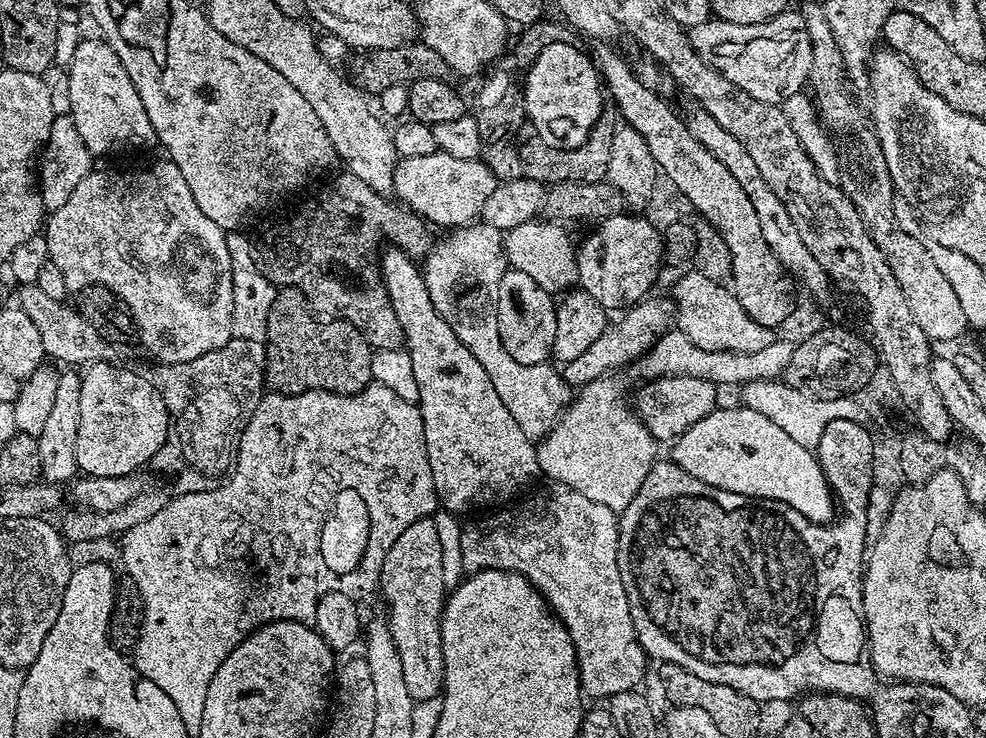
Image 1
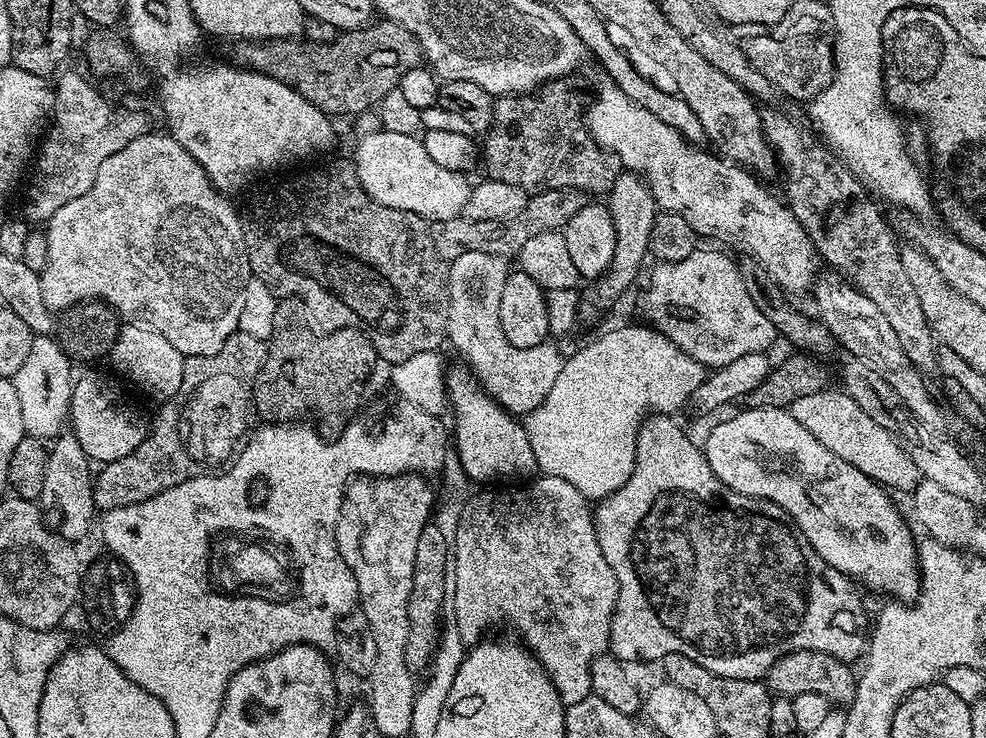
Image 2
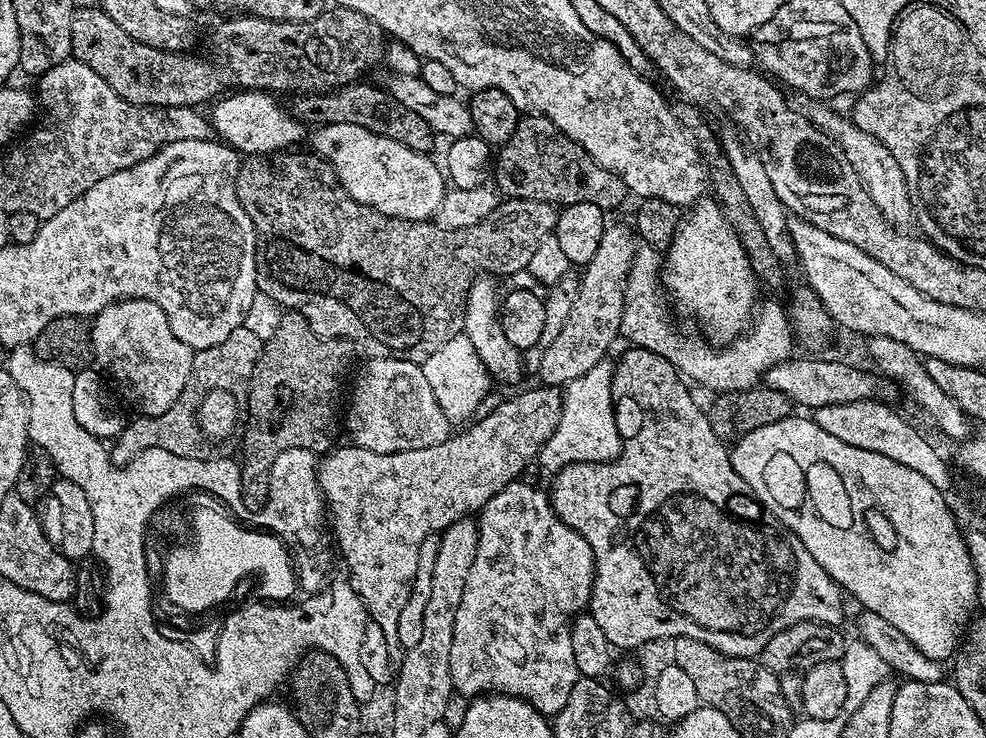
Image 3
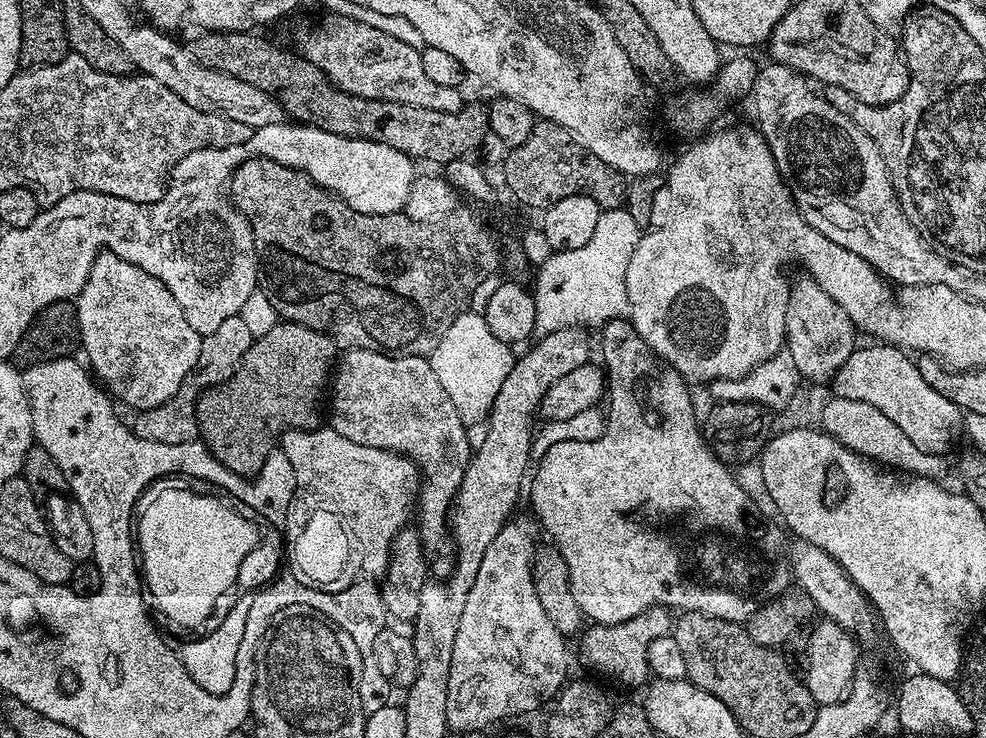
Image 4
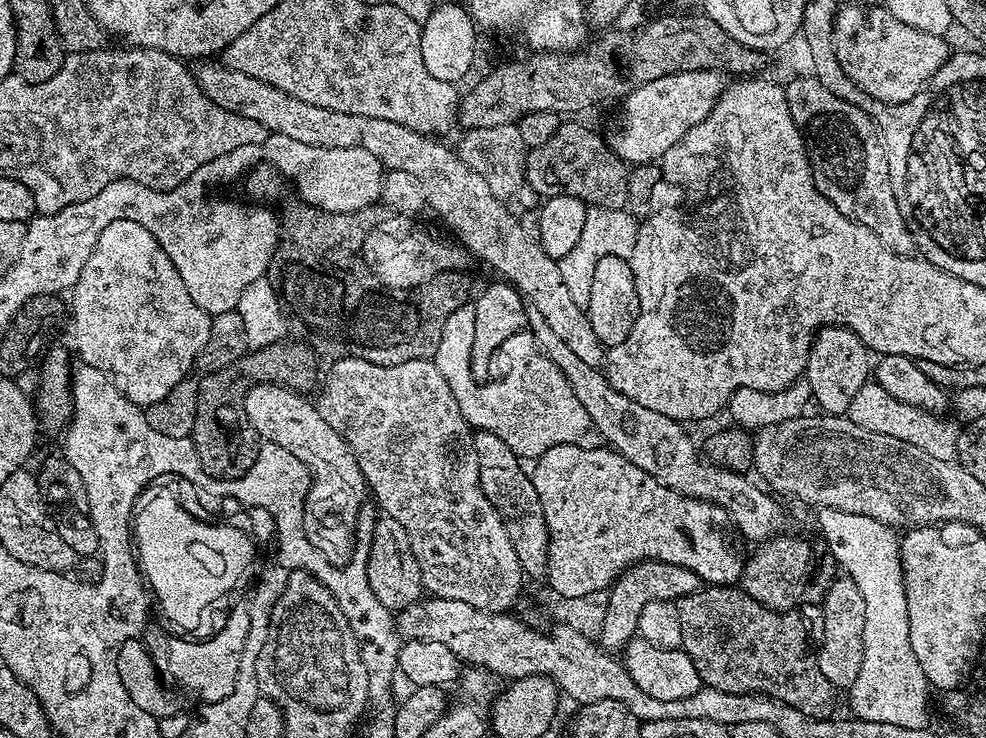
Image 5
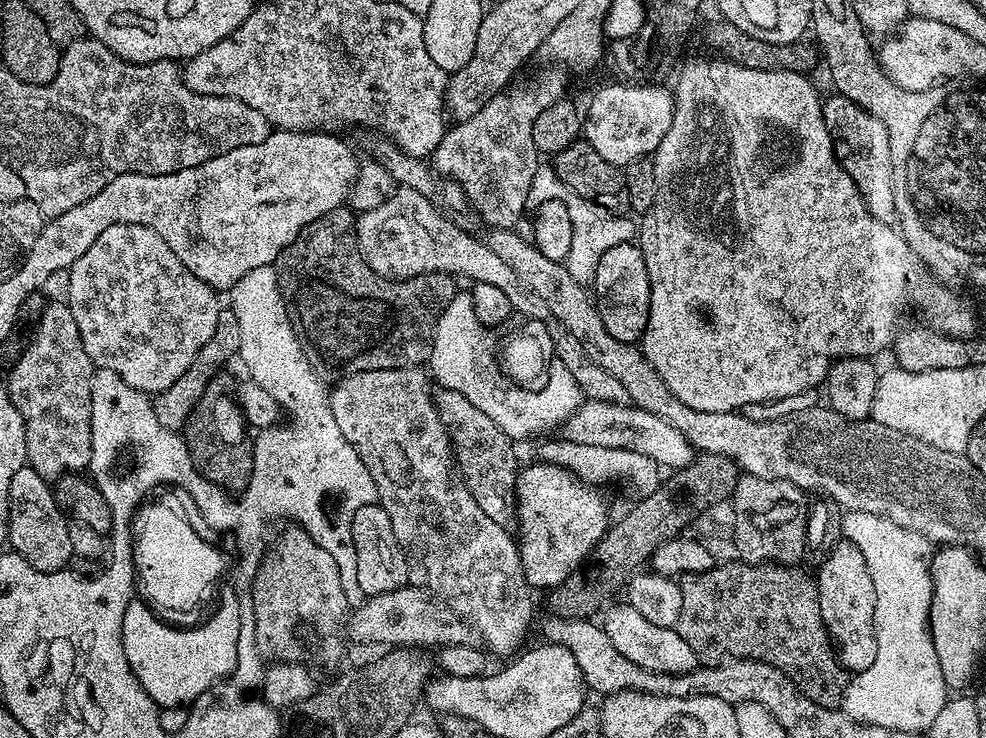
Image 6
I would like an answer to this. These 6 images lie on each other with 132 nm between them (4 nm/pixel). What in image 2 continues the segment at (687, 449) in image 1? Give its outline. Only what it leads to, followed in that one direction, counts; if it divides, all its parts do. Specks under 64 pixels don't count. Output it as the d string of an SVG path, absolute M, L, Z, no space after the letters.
M745 407L744 412L740 412L737 416L732 416L729 420L724 420L721 424L716 424L708 432L708 437L702 440L704 449L704 457L710 462L710 470L716 475L720 481L726 486L730 486L738 494L743 496L755 496L762 500L769 500L778 506L782 506L782 510L788 512L788 517L794 524L797 524L802 530L802 534L806 538L806 542L810 542L810 546L814 546L817 554L825 560L834 570L838 570L842 575L848 577L849 580L857 585L865 584L868 588L873 588L876 592L889 592L891 599L896 602L912 602L920 595L920 570L918 567L918 540L912 537L912 532L908 529L906 521L900 517L900 512L896 509L896 504L891 500L889 493L883 484L877 483L858 470L858 466L854 466L850 462L846 462L842 458L838 458L838 454L834 454L834 450L826 450L826 446L822 446L822 442L818 442L818 438L814 438L814 434L810 434L810 430L806 430L806 426L802 426L802 422L798 422L792 417L788 408L749 408Z

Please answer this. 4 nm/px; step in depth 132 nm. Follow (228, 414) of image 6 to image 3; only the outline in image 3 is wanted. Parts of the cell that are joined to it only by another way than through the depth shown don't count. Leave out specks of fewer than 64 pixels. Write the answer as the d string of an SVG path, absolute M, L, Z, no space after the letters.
M285 311L278 322L278 330L264 341L264 349L254 366L246 397L246 412L252 415L252 425L244 436L244 460L240 464L240 503L245 509L260 510L267 504L272 463L282 450L305 448L307 452L327 454L337 443L336 435L342 432L342 412L335 406L335 397L339 395L340 380L343 380L344 368L347 368L348 344L324 344L312 334L302 314Z

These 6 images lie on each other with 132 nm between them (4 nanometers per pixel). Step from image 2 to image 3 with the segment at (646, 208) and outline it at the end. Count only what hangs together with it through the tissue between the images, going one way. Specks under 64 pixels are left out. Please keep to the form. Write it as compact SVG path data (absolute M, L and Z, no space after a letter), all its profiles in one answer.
M605 223L602 242L598 242L598 251L594 258L590 258L588 264L583 265L581 276L578 276L578 283L575 292L572 293L572 305L570 314L558 330L558 338L550 342L550 346L544 348L542 362L538 373L539 383L544 386L564 386L574 376L581 376L596 368L600 360L605 359L609 354L608 347L620 336L620 323L624 313L624 290L628 283L628 273L632 270L632 259L635 256L636 240L631 227L624 224Z

